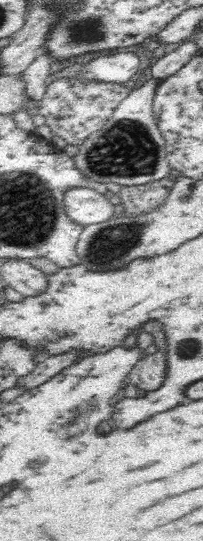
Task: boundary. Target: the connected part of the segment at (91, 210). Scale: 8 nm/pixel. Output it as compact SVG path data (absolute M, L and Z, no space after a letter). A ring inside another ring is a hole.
M88 188L68 189L64 195L67 214L75 223L84 226L105 223L119 215L120 207L112 205L110 198Z

